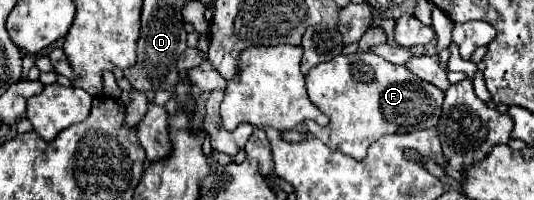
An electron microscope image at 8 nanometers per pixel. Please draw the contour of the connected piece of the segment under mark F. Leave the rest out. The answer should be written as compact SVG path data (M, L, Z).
M355 52L351 56L339 54L335 60L315 66L307 74L307 92L309 92L311 102L325 116L329 116L329 126L321 128L315 122L307 122L307 130L313 136L317 136L331 150L339 150L343 154L349 154L355 160L365 160L367 148L385 134L393 134L393 132L407 134L407 132L437 126L439 116L441 116L441 104L443 104L443 98L445 98L443 90L439 90L437 86L413 76L405 66L395 66L395 64L387 62L385 58L381 58L377 54L371 54L371 52L369 54Z

